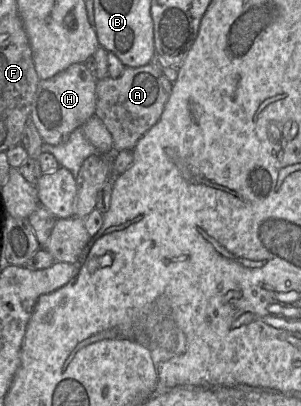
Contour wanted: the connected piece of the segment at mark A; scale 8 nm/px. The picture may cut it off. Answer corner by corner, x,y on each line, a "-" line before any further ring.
151,63
137,67
125,67
118,78
106,77
96,82
95,115
102,120
113,138
113,150
133,150
137,141
160,119
164,106
171,94
173,83

